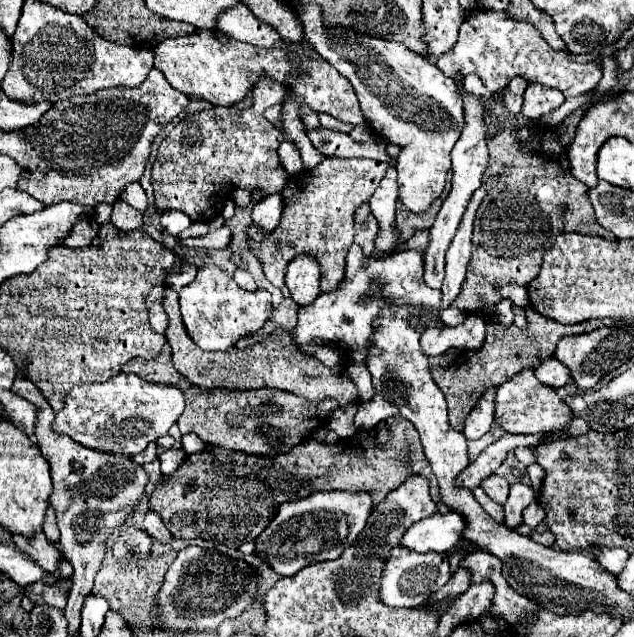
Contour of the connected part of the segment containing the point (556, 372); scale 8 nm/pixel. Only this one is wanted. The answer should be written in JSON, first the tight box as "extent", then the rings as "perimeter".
{"extent":[534,358,570,388],"perimeter":[[[548,358],[548,360],[544,360],[542,364],[538,364],[536,370],[534,370],[534,376],[536,376],[540,382],[550,384],[550,386],[554,386],[554,388],[564,386],[564,384],[568,384],[568,380],[570,380],[570,374],[568,374],[566,366],[564,366],[562,362],[558,362],[556,358]]]}

